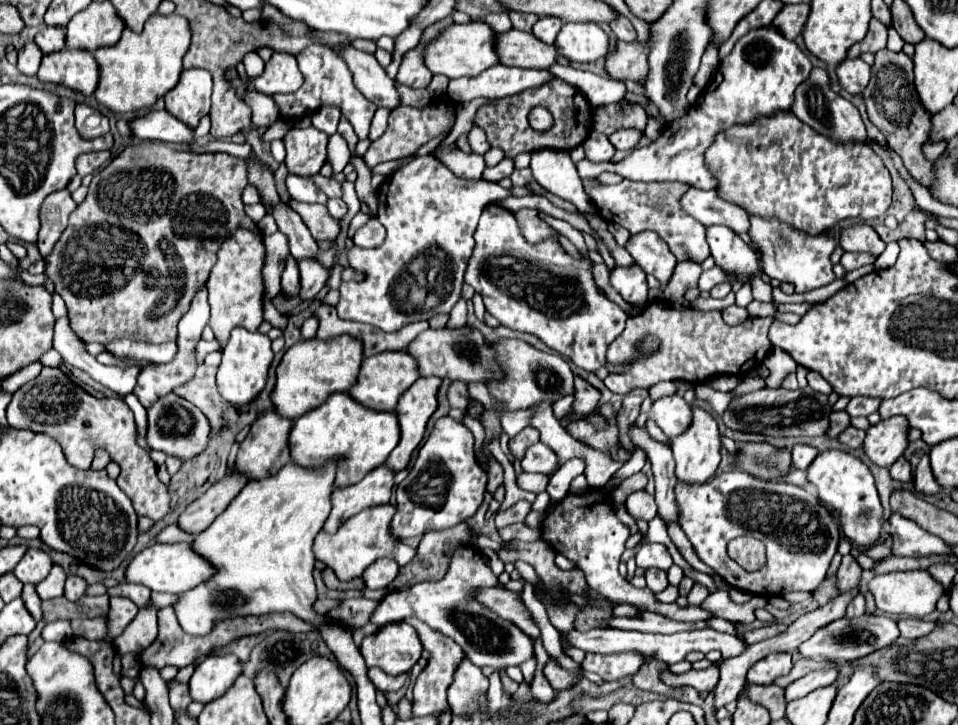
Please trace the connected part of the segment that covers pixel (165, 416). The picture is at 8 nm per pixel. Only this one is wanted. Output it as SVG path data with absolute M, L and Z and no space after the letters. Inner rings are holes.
M168 393L158 397L148 407L148 431L146 431L146 443L150 449L164 451L166 455L178 457L186 461L188 457L194 457L196 453L202 453L208 447L208 419L186 399L178 397L176 393Z

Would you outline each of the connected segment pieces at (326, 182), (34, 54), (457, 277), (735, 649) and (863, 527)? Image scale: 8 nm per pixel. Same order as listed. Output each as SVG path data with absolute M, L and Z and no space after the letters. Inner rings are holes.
M314 175L314 177L310 177L310 181L314 181L316 187L322 189L328 197L342 197L342 189L340 189L340 183L338 181L328 179L328 177L322 177L322 175Z
M30 41L30 43L26 43L26 45L18 51L16 69L18 69L22 75L30 75L30 77L32 77L32 75L38 73L40 59L42 59L40 49L36 49L36 43Z
M416 157L412 163L404 165L392 173L376 191L378 197L378 221L386 227L388 235L384 245L376 249L352 247L348 251L348 261L356 271L366 273L366 279L356 283L340 285L340 301L336 305L342 319L370 323L384 331L396 331L414 321L428 319L438 313L450 313L454 303L460 299L460 289L464 283L464 271L474 249L474 231L478 217L484 207L492 201L500 201L510 193L492 181L470 181L456 177L444 163L436 157Z
M592 629L588 633L576 633L570 631L570 643L572 647L578 647L586 653L624 653L624 651L634 651L644 657L654 657L658 661L664 661L668 665L674 665L678 661L684 661L688 653L692 651L720 651L722 659L738 657L748 649L748 643L738 639L736 635L720 633L714 629L694 629L694 631L682 631L674 635L654 635L654 633L642 633L642 631L622 631L622 629Z
M828 449L808 467L808 481L816 487L820 501L838 513L840 529L852 543L858 547L870 547L878 541L882 529L882 505L870 469L858 457L840 449Z

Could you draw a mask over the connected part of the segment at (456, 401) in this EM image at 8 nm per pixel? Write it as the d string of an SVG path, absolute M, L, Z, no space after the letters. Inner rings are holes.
M452 381L450 387L448 387L446 397L448 397L448 401L450 401L450 407L468 409L468 405L470 405L470 397L468 397L466 385L464 385L462 381Z

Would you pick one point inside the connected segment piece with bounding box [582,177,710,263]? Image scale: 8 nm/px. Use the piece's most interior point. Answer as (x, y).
(637, 206)

